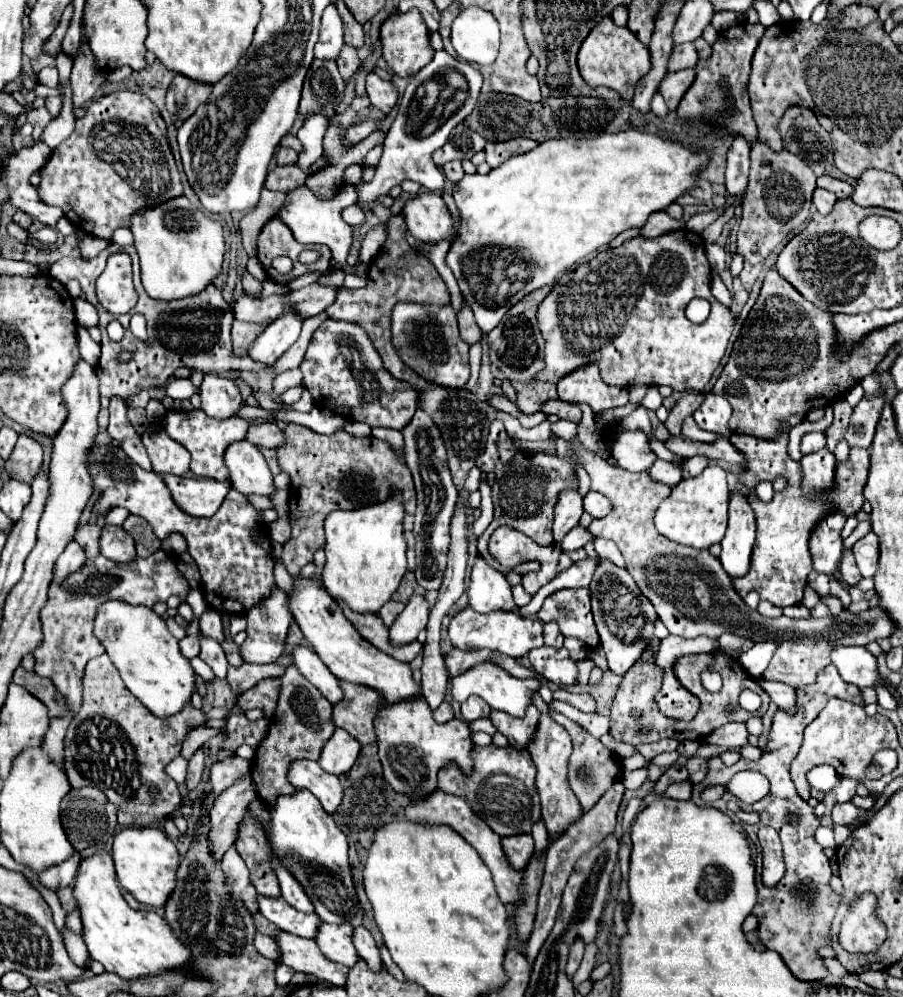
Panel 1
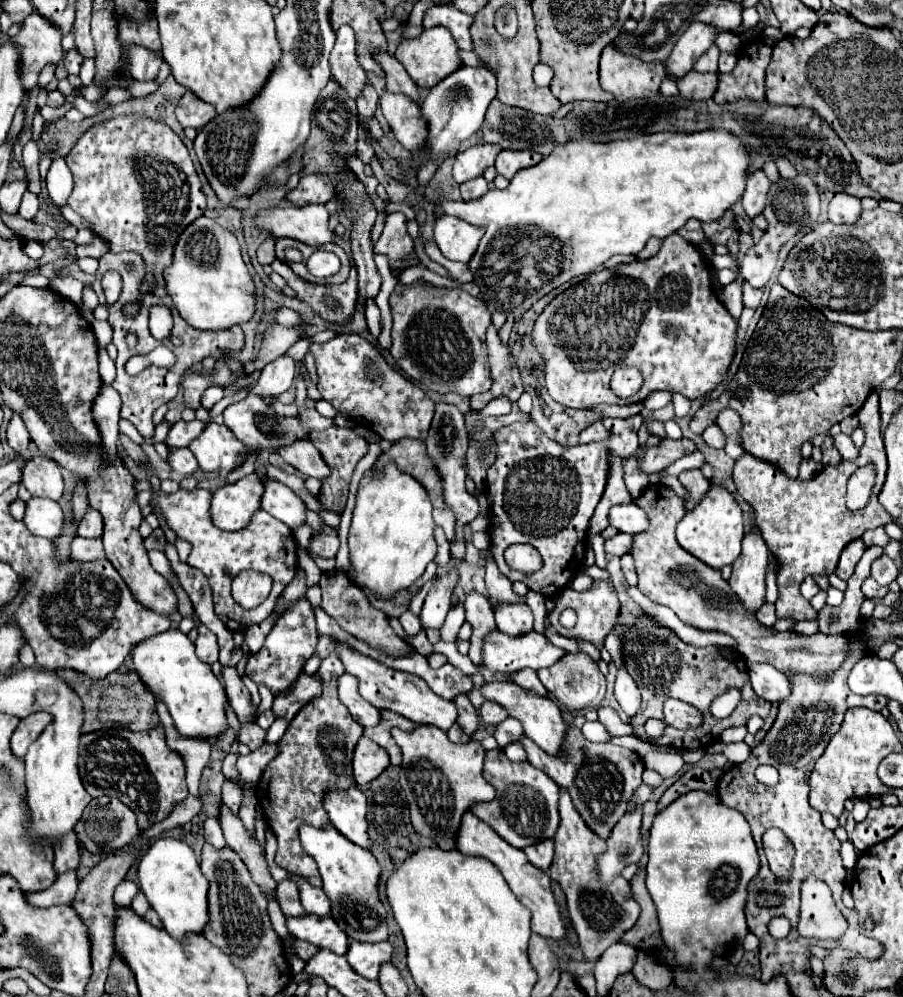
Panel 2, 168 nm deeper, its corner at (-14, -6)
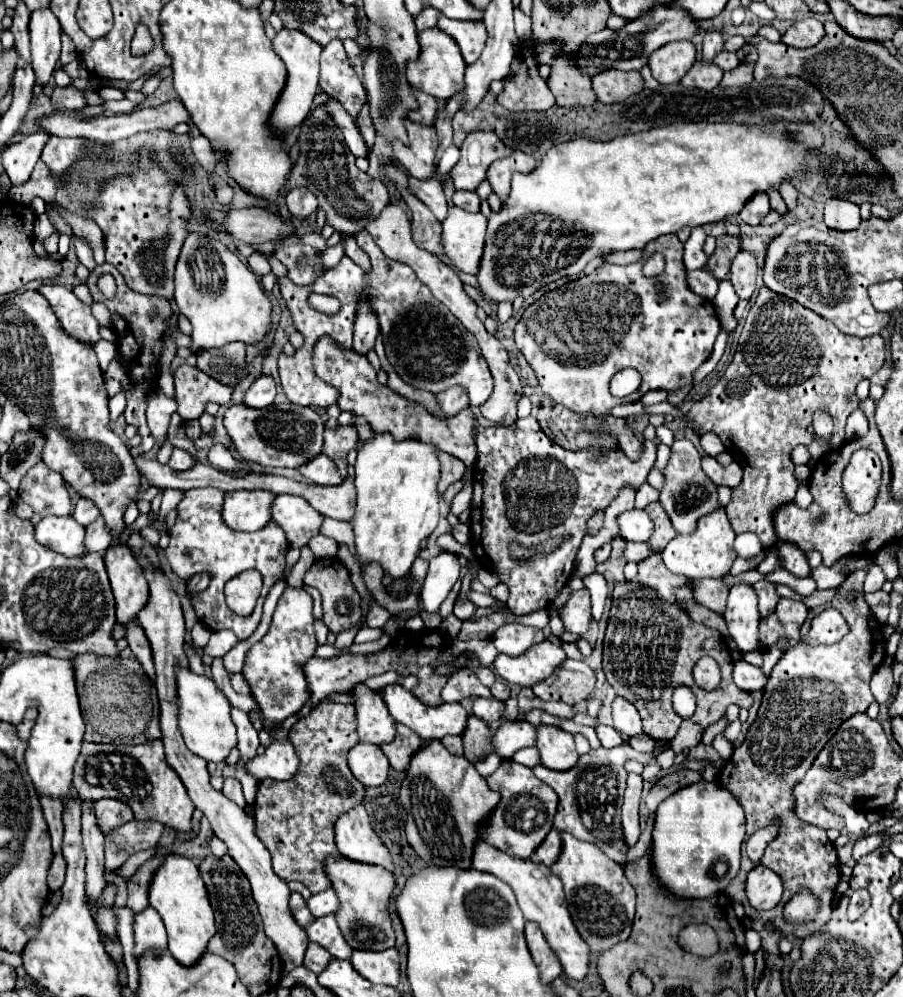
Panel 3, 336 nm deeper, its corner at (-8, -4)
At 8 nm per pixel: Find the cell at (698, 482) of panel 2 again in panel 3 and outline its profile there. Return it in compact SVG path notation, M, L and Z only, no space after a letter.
M679 439L671 445L671 459L663 471L665 475L665 487L661 491L661 505L665 507L665 511L669 513L669 519L673 521L673 527L675 531L679 533L689 533L693 531L697 519L701 515L707 515L709 511L717 509L719 507L719 501L717 501L717 487L715 483L703 473L701 469L701 455L699 451L695 449L695 445L687 439Z

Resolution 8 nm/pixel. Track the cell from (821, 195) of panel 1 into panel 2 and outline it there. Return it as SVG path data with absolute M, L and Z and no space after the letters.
M837 193L829 203L829 221L853 225L861 217L861 201L857 197Z

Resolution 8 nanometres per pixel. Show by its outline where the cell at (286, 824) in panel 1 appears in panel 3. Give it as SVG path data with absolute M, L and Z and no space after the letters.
M329 855L323 861L323 869L327 877L331 879L331 887L335 889L341 903L335 913L335 919L345 941L353 949L365 949L365 951L383 951L383 949L393 947L395 933L389 919L389 899L395 887L393 875L379 865L353 861L343 855L339 857Z

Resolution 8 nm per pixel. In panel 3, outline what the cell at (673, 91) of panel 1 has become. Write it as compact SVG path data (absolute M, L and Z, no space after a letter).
M697 61L689 69L689 73L681 79L681 85L711 91L711 89L715 89L719 85L721 77L723 77L723 71L717 65L705 65L703 61Z

